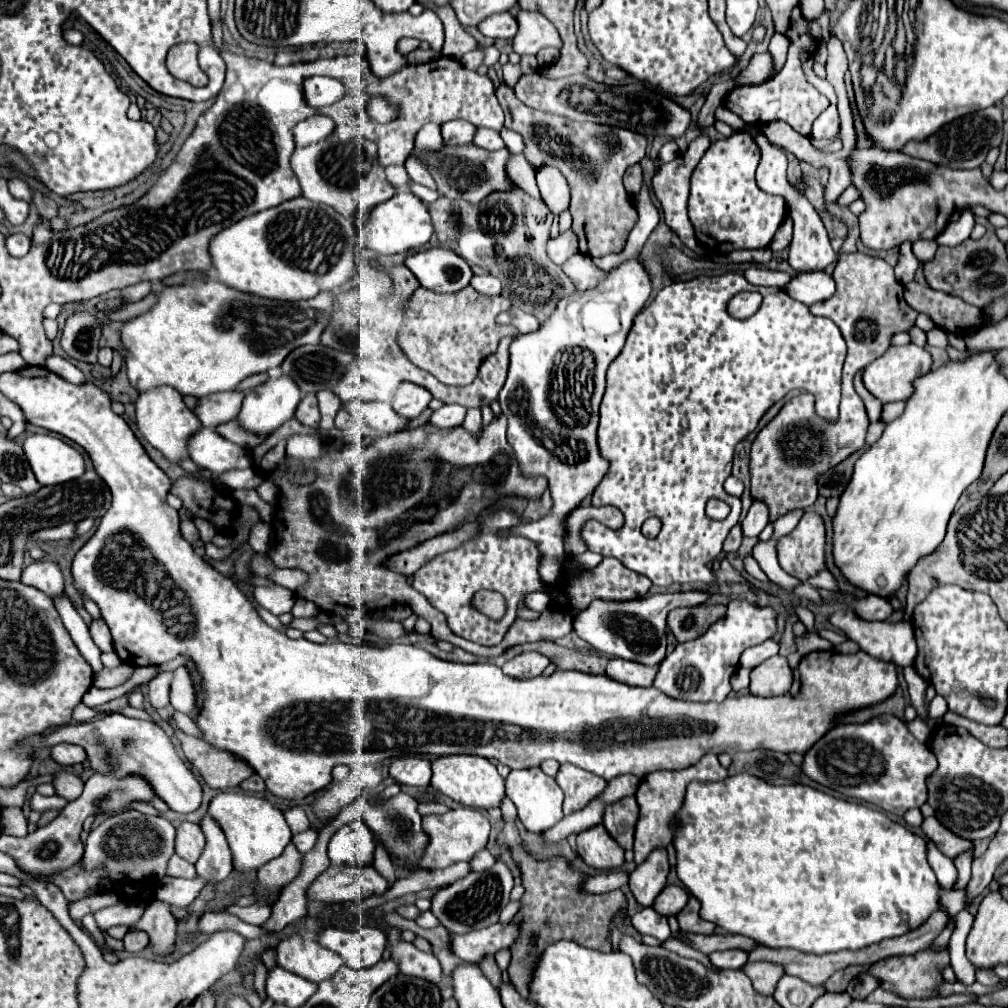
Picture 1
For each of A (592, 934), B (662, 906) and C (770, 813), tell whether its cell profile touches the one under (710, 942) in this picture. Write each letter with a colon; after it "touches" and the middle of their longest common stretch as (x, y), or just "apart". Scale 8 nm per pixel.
A: apart
B: apart
C: touches (744, 936)

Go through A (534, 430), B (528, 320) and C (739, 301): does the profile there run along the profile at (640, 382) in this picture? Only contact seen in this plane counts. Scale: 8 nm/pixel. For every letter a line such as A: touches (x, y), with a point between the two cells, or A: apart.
A: touches (602, 399)
B: apart
C: touches (750, 315)

